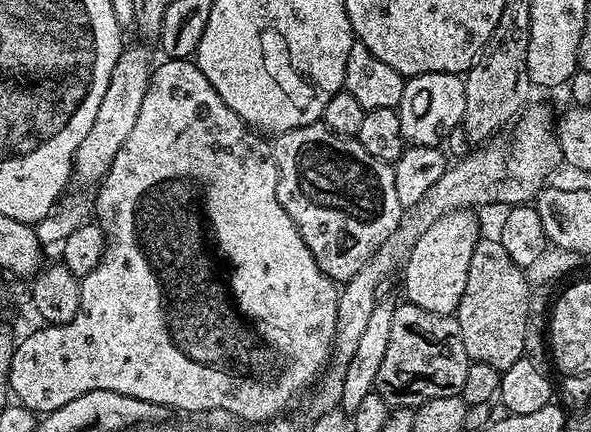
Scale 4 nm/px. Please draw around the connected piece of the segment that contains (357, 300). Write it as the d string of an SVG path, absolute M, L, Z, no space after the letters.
M534 104L525 107L507 134L473 147L476 149L465 160L460 160L457 164L455 161L449 166L442 174L442 178L438 178L438 182L434 182L434 186L426 190L422 202L415 204L403 217L400 227L394 230L394 234L390 234L385 244L378 246L378 250L368 259L366 266L362 266L362 270L358 270L358 274L354 274L354 278L350 278L340 288L334 355L325 367L315 389L315 392L317 391L314 396L315 413L321 414L339 405L347 366L354 357L355 350L358 349L358 342L361 341L366 326L369 325L370 314L373 313L378 299L376 291L387 276L392 276L395 272L397 275L401 271L416 240L427 228L434 226L438 218L454 210L471 209L476 206L472 204L478 203L479 200L497 200L498 203L504 204L503 206L535 201L537 193L545 187L544 179L547 178L548 171L556 163L559 165L562 157L560 144L556 140L554 112L552 116L551 110L546 105Z

